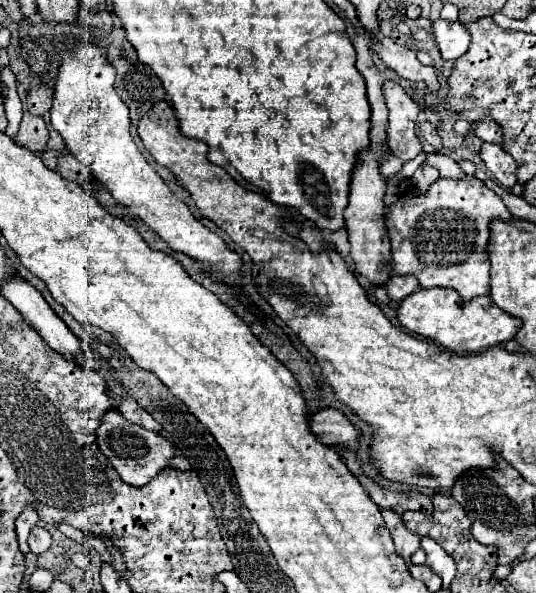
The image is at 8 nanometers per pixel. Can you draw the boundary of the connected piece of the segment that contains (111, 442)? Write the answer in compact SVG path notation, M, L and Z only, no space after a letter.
M108 411L102 419L102 425L98 427L98 447L100 451L110 459L122 481L142 487L150 479L154 479L162 469L166 469L174 457L174 447L170 441L166 441L162 435L148 431L140 425L134 425L130 421L124 421L120 413Z

